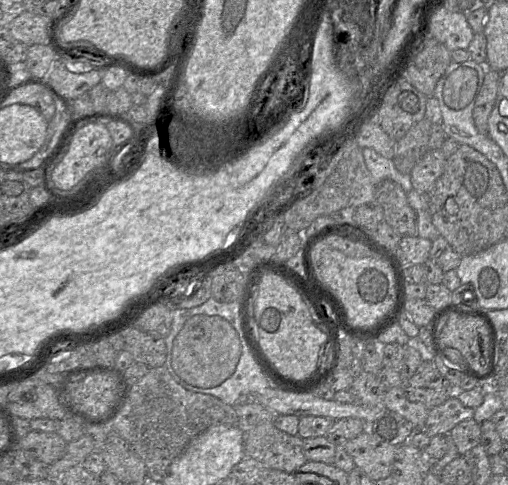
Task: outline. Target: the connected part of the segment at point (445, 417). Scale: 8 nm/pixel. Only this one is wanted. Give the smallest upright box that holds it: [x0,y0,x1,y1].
[416,396,474,437]

